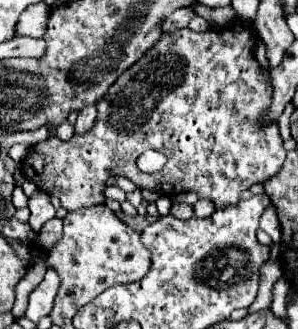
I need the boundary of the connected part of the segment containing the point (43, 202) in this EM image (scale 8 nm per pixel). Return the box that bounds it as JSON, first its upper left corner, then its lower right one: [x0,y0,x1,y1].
[28,189,56,233]

